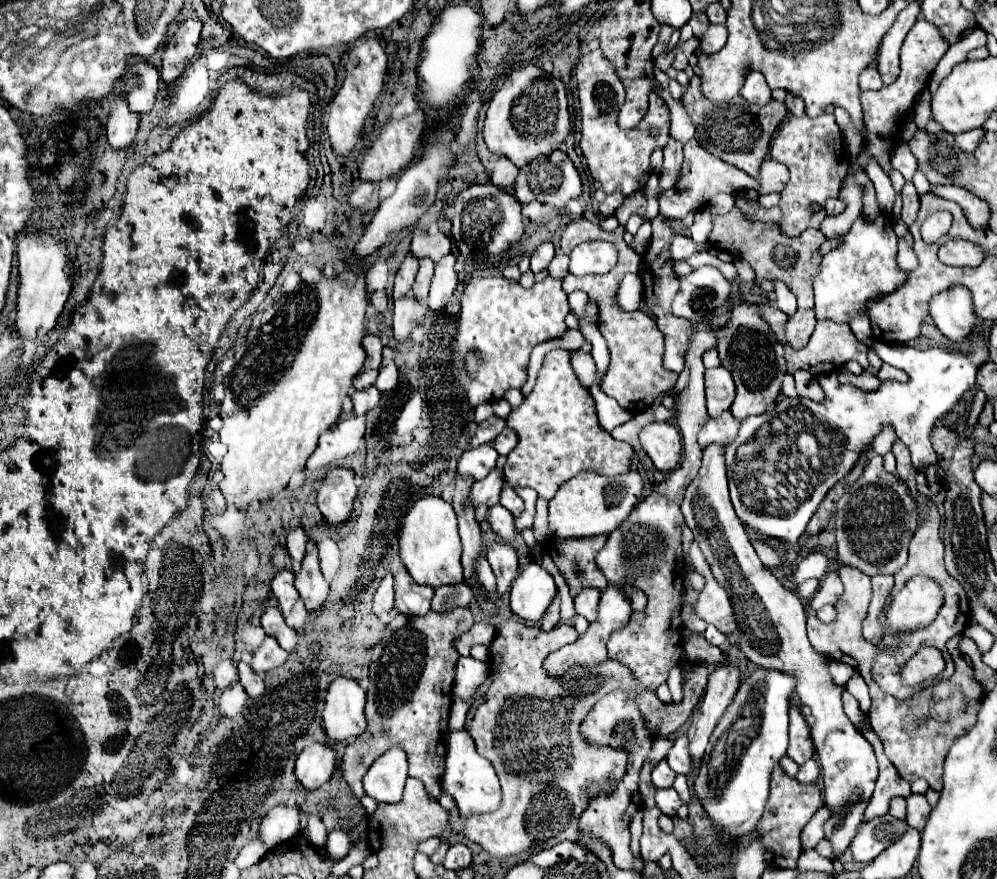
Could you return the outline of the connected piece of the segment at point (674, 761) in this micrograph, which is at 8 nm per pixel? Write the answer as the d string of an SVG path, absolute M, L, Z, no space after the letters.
M680 734L674 740L674 744L672 744L666 760L668 760L670 768L676 774L688 774L692 770L692 762L690 762L690 756L688 756L688 738L684 734Z

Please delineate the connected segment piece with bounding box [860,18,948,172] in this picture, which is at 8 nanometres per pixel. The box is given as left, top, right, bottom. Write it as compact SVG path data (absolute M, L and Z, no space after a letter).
M918 20L914 24L914 28L908 32L904 44L902 44L902 54L900 54L900 76L896 78L896 82L892 86L884 86L878 91L862 91L860 92L860 102L862 102L862 112L864 112L864 124L866 124L866 146L868 146L868 156L876 156L880 160L880 166L890 172L890 148L896 142L896 130L900 120L902 120L902 112L914 104L916 96L928 86L930 74L934 72L936 64L940 62L940 58L946 54L948 44L942 40L940 32L928 24L926 20Z

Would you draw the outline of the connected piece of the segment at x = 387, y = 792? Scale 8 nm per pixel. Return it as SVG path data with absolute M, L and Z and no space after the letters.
M404 748L384 752L364 776L364 792L376 802L400 802L408 778L408 758Z

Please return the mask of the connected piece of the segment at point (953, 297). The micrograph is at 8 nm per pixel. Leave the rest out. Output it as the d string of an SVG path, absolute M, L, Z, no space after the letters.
M952 286L930 300L930 316L938 330L952 342L962 342L976 324L970 292L964 286Z

